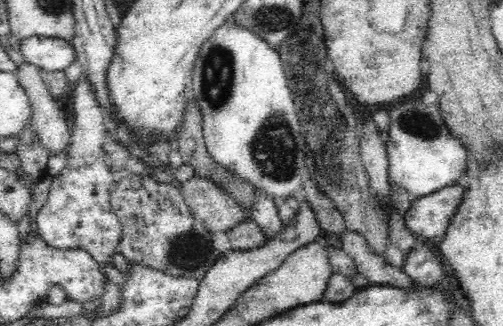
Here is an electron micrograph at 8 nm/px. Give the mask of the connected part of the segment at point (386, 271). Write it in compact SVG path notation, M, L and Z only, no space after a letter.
M345 227L338 237L343 250L354 259L356 271L363 273L371 284L404 288L413 283L402 268L389 265L384 254L377 254L361 232Z

